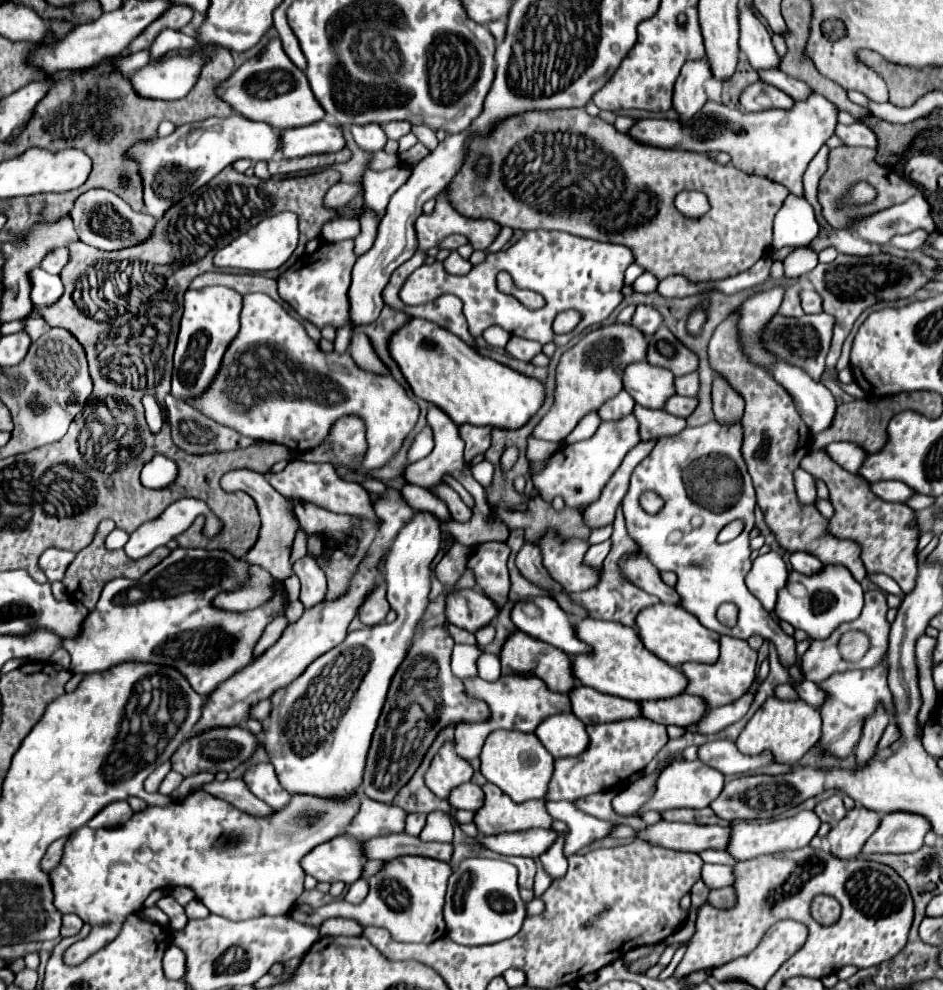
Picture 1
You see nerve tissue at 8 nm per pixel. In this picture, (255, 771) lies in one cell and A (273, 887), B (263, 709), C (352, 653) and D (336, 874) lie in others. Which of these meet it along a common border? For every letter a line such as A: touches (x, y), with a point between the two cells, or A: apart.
A: touches (284, 806)
B: apart
C: touches (279, 779)
D: apart

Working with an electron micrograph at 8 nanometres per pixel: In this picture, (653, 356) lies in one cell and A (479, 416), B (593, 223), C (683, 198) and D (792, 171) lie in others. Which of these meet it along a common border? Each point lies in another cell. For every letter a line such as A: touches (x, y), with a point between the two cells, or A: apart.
A: apart
B: apart
C: apart
D: apart

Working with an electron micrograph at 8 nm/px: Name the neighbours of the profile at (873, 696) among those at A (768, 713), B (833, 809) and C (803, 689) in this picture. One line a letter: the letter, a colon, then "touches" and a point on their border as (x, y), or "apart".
A: touches (821, 724)
B: apart
C: touches (824, 693)

